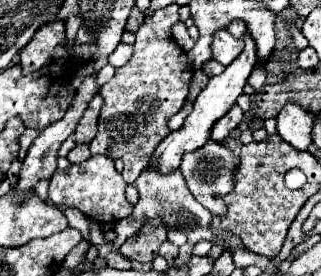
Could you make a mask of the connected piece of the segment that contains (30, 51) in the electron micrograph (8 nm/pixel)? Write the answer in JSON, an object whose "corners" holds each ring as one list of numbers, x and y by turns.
{"corners":[[54,20,50,24,44,24,34,36,32,40,26,44,26,48,22,48,20,52,20,66,24,74,30,72,38,72,40,68,44,68,52,56,54,56,54,48,58,44,62,44,64,40,64,22,62,20]]}

